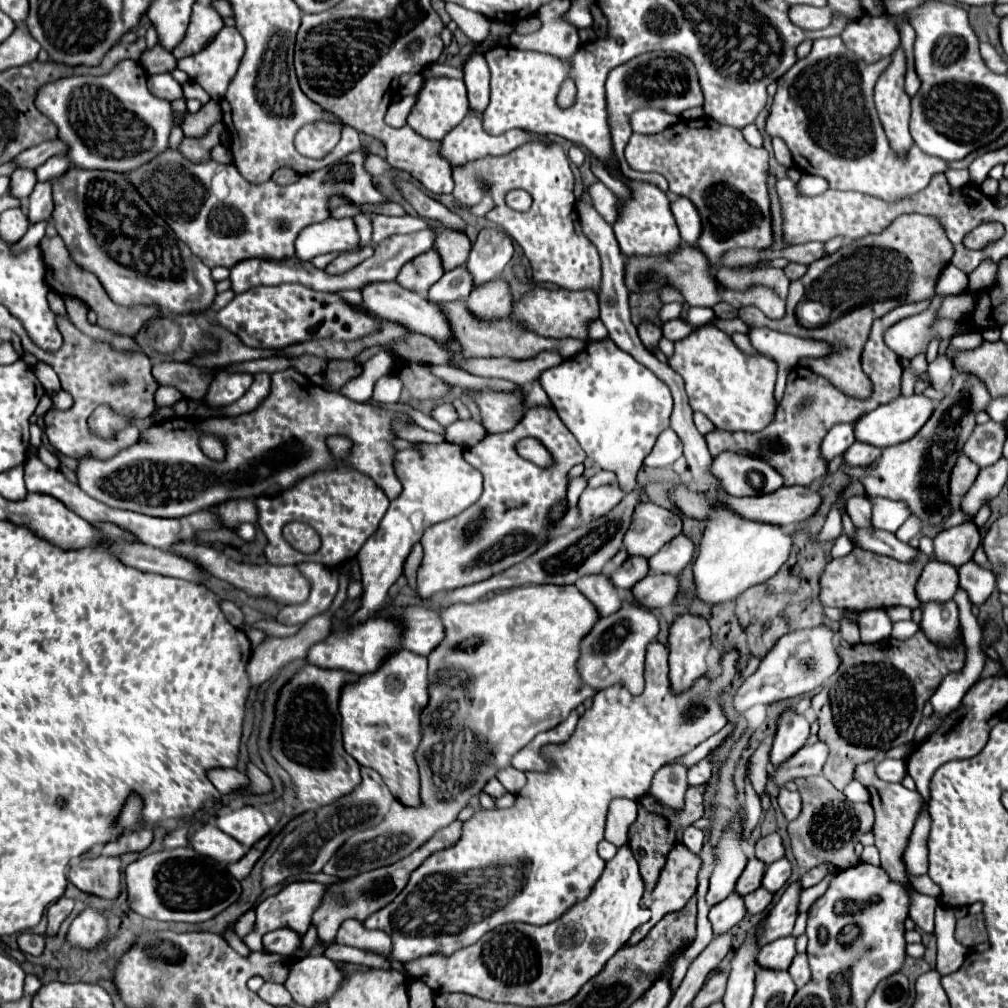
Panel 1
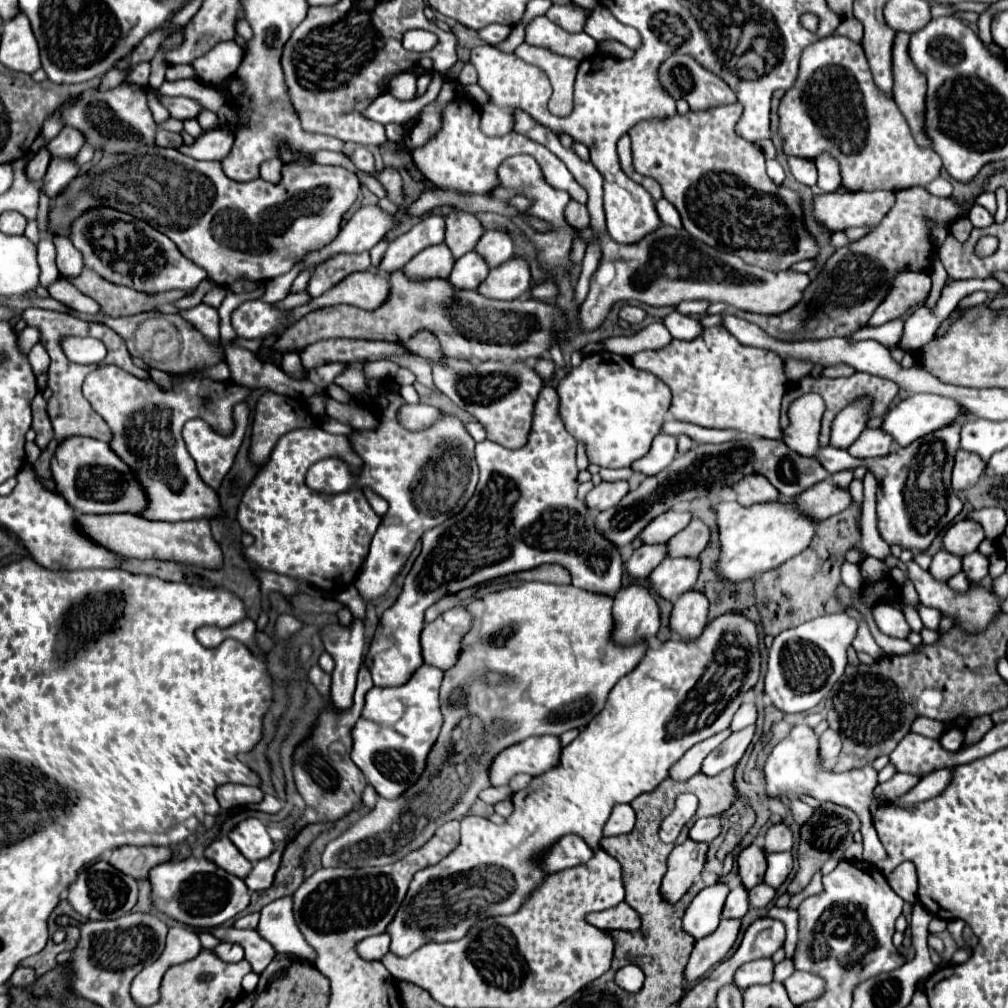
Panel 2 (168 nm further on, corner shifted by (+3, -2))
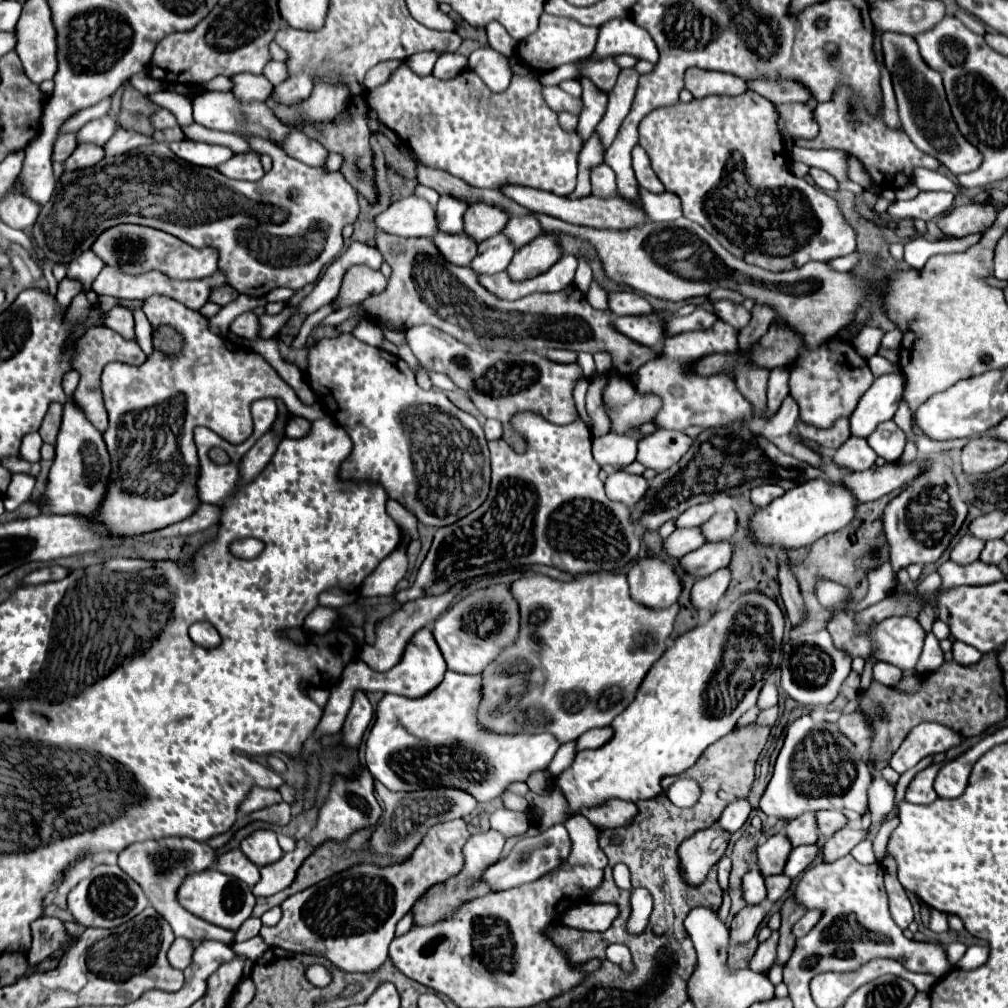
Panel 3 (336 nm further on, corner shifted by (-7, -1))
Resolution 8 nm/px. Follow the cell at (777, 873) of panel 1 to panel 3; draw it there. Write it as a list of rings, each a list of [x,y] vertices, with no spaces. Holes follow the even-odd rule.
[[[800,845],[800,847],[794,847],[792,853],[790,853],[790,859],[788,859],[786,867],[784,867],[784,873],[790,879],[798,877],[816,859],[818,853],[820,853],[818,845]]]

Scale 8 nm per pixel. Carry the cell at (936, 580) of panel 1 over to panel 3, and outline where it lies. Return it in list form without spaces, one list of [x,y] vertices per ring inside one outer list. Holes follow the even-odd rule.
[[[968,533],[968,535],[964,535],[964,537],[958,541],[958,545],[952,549],[950,559],[952,559],[954,563],[968,565],[968,563],[972,563],[972,561],[976,561],[976,559],[980,557],[982,549],[984,549],[984,541]]]

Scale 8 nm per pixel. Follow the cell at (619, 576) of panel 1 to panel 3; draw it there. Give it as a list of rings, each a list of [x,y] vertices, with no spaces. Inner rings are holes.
[[[684,527],[676,529],[664,543],[664,549],[672,557],[684,557],[686,553],[702,547],[706,543],[706,537],[700,527]]]

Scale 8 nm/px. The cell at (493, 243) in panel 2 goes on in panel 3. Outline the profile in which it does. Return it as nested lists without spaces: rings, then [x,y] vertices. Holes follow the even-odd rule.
[[[516,215],[516,217],[510,217],[506,229],[504,229],[504,235],[508,235],[516,247],[522,247],[526,243],[530,243],[534,237],[538,237],[540,233],[544,233],[540,221],[534,217],[534,215]]]

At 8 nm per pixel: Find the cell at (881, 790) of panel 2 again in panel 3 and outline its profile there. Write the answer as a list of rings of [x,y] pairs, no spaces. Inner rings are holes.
[[[938,763],[938,765],[932,765],[924,771],[920,771],[912,783],[908,785],[906,789],[906,801],[908,803],[914,803],[914,805],[930,805],[938,799],[936,791],[934,791],[934,779],[936,779],[936,773],[940,771],[944,763]]]

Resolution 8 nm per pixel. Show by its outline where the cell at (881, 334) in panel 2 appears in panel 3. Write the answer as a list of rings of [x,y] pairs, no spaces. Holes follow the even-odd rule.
[[[864,327],[858,337],[854,339],[854,349],[864,357],[864,359],[870,359],[872,355],[876,355],[878,347],[880,347],[880,339],[884,337],[884,331],[882,329],[874,329],[874,327]]]

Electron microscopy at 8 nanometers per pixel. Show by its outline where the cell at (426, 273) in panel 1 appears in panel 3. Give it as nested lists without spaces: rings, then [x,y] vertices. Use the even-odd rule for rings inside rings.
[[[438,233],[432,241],[436,243],[436,247],[444,255],[444,259],[452,261],[454,265],[464,265],[466,267],[476,257],[478,243],[472,237],[468,237],[466,233],[456,233],[456,235]]]

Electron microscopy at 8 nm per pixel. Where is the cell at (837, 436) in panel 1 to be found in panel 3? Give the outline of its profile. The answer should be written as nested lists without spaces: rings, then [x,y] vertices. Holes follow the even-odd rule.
[[[902,371],[876,377],[872,387],[858,401],[858,409],[850,417],[850,431],[856,437],[868,437],[880,423],[890,421],[900,405],[904,391]]]

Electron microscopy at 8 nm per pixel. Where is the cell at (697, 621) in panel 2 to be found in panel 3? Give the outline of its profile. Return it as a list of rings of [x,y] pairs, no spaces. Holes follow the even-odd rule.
[[[718,569],[702,579],[698,579],[692,587],[692,605],[696,609],[716,609],[718,599],[724,595],[726,587],[730,585],[730,569]]]

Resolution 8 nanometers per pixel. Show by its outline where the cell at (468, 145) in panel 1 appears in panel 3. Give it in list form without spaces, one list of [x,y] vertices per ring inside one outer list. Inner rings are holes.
[[[402,63],[384,85],[368,93],[368,105],[374,107],[382,123],[398,133],[400,141],[418,155],[420,163],[444,169],[468,185],[498,189],[500,185],[510,183],[556,195],[570,195],[576,189],[576,161],[584,139],[578,131],[566,131],[560,127],[556,113],[542,97],[540,81],[532,77],[514,75],[506,91],[492,93],[472,69],[464,69],[452,79],[436,79],[434,75],[420,77]]]

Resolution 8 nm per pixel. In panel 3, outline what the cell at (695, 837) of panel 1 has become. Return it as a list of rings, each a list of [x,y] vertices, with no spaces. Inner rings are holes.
[[[736,799],[736,801],[732,801],[724,809],[724,813],[722,813],[720,821],[716,821],[716,825],[720,825],[722,829],[734,833],[734,831],[738,831],[746,823],[748,815],[750,815],[750,803],[748,803],[748,799]]]

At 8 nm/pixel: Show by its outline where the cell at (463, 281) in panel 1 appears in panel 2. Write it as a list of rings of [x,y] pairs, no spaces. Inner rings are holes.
[[[476,252],[464,254],[460,260],[456,260],[448,282],[452,284],[454,290],[476,290],[478,284],[486,278],[488,266],[478,258]]]

